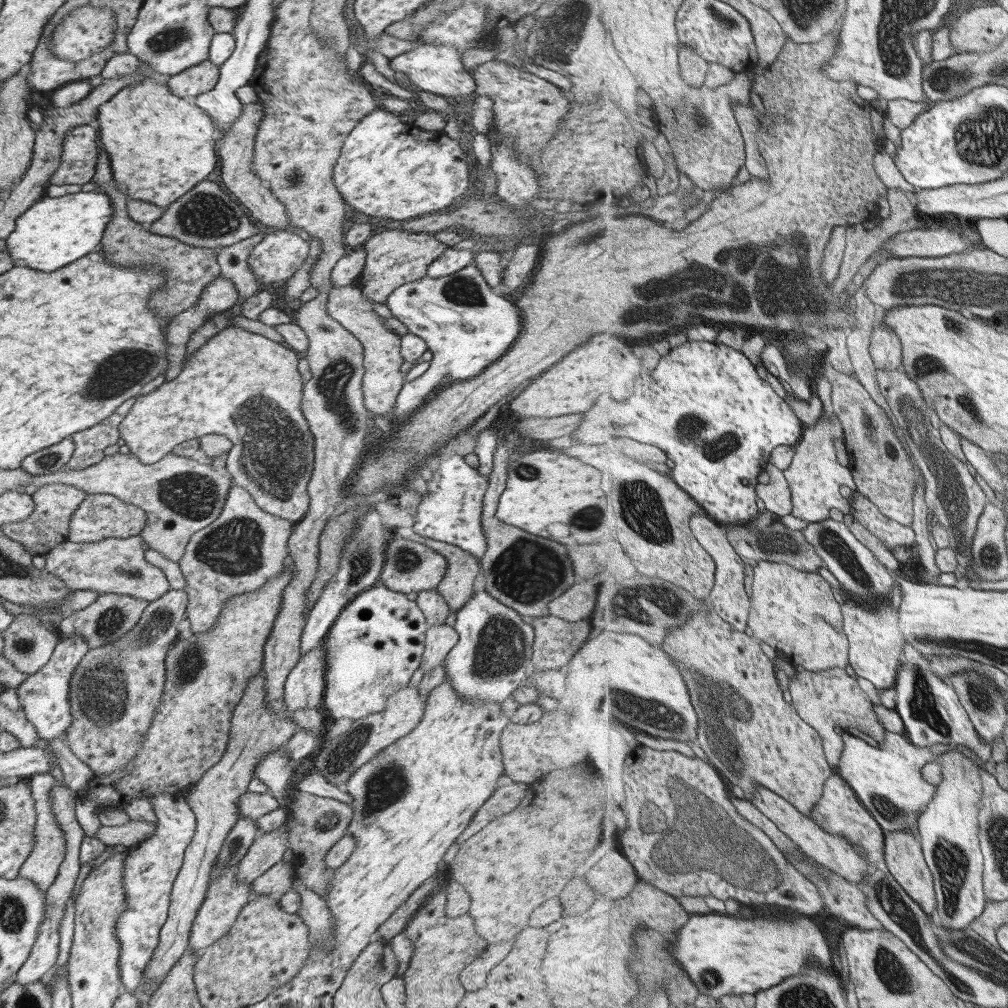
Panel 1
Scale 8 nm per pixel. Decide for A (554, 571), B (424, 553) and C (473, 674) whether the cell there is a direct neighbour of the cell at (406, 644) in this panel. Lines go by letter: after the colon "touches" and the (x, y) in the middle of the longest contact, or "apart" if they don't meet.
A: apart
B: touches (391, 589)
C: apart

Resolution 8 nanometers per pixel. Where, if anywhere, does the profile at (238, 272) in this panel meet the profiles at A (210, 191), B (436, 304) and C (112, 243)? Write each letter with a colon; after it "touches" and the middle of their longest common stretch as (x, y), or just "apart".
A: touches (236, 241)
B: apart
C: touches (217, 263)

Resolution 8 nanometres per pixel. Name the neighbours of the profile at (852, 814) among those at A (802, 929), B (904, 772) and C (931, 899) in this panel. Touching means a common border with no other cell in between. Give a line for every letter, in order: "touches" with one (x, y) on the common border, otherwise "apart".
A: apart
B: touches (860, 801)
C: touches (885, 852)

